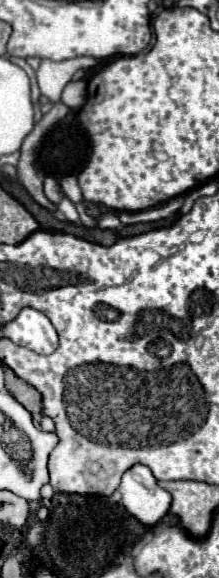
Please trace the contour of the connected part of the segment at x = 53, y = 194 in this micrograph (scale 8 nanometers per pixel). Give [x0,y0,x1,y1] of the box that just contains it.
[45,177,63,203]

